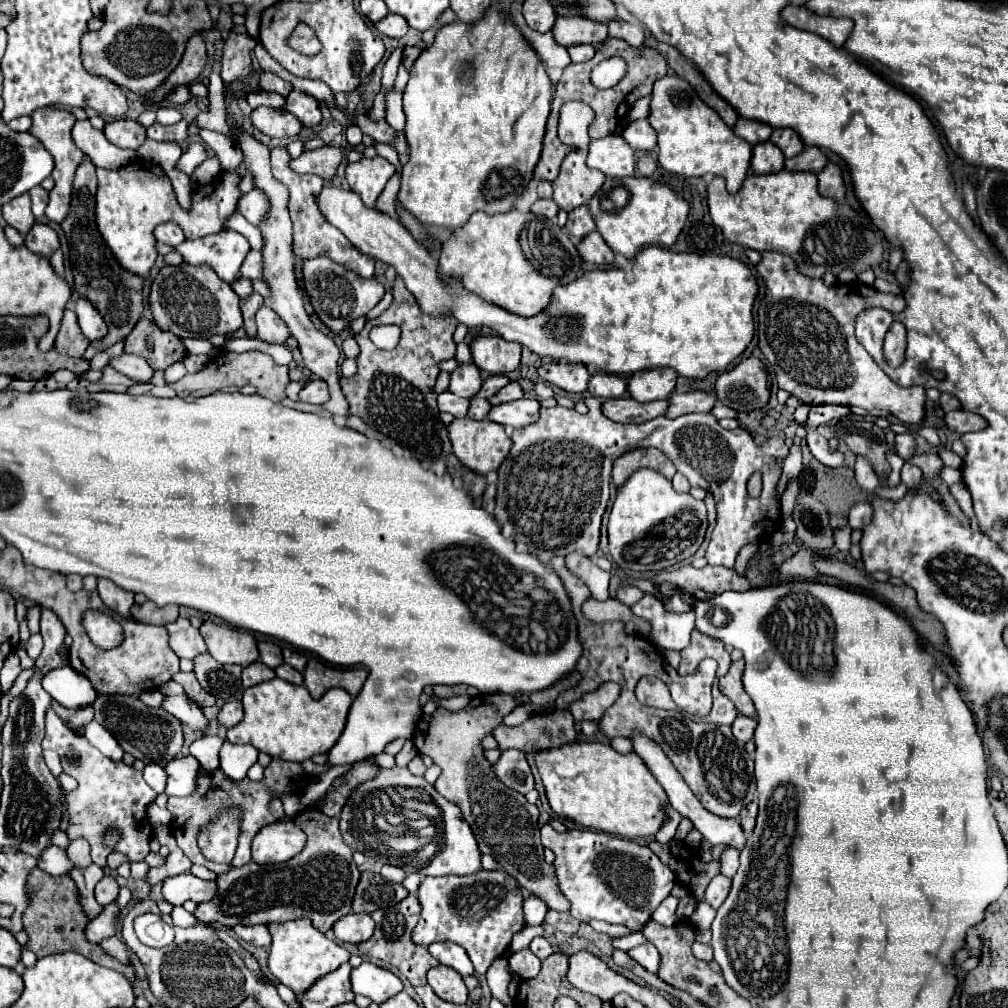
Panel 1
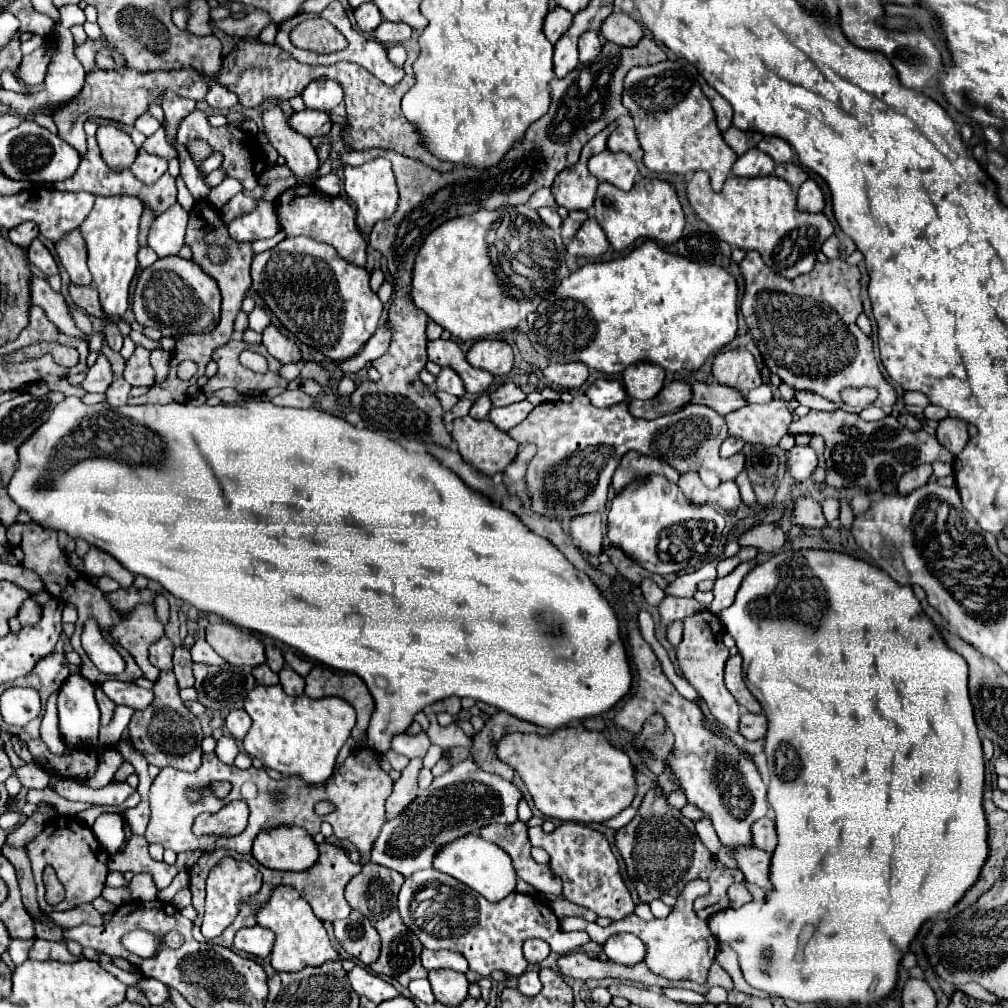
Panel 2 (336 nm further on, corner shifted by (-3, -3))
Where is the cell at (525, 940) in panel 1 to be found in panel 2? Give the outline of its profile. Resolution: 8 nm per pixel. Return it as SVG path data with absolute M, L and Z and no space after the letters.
M692 880L684 890L682 894L678 896L676 900L676 906L674 910L670 912L670 916L666 916L664 920L652 920L652 922L644 922L640 920L636 914L630 914L628 918L622 918L620 922L614 922L610 924L608 928L602 928L598 924L592 924L592 922L586 922L584 918L564 918L560 922L562 930L584 930L588 932L588 936L598 942L598 944L604 944L612 934L618 934L618 932L632 932L636 934L646 946L648 946L648 954L646 954L646 964L648 968L658 974L658 976L664 976L668 980L694 980L698 984L705 984L709 968L716 957L716 950L718 950L718 942L716 938L712 936L712 932L708 930L708 924L706 920L698 918L694 908L692 908L692 902L700 896L700 894L708 894L708 884L702 882L702 880Z

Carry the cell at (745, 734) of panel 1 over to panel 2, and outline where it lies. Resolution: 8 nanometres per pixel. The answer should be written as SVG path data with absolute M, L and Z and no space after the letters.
M744 712L740 718L740 734L746 740L762 740L766 734L766 718L760 714Z

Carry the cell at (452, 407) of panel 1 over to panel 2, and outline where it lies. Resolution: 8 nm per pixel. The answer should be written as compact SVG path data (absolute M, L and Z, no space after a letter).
M442 368L440 376L438 376L438 380L436 380L436 390L438 390L438 392L454 394L454 396L458 396L458 398L462 398L462 396L466 394L460 376L456 376L456 372L450 370L450 368Z

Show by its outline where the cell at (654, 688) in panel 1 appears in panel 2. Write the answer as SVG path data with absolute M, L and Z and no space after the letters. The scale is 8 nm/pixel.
M702 610L698 614L692 614L682 620L684 624L684 638L676 648L678 664L682 668L682 676L694 686L698 696L708 704L710 712L722 722L726 728L732 732L738 732L738 722L740 722L740 706L734 700L734 696L728 692L724 686L724 664L728 660L728 648L722 644L724 636L724 626L718 620L716 614Z

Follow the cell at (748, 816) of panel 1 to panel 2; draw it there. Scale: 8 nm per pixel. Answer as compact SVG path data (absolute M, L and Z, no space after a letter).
M760 818L752 824L752 842L766 852L772 852L776 848L776 830L772 818Z

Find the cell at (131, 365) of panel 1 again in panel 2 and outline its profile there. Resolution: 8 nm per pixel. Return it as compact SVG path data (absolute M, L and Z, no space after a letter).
M32 278L32 304L40 306L46 312L48 320L52 320L62 334L86 340L86 334L76 326L64 296L60 292L54 292L42 278Z

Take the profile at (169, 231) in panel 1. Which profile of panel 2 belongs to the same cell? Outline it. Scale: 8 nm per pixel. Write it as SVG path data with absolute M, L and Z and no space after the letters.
M176 202L164 214L160 214L148 234L148 246L160 256L176 256L184 246L184 234L188 224L188 212Z

